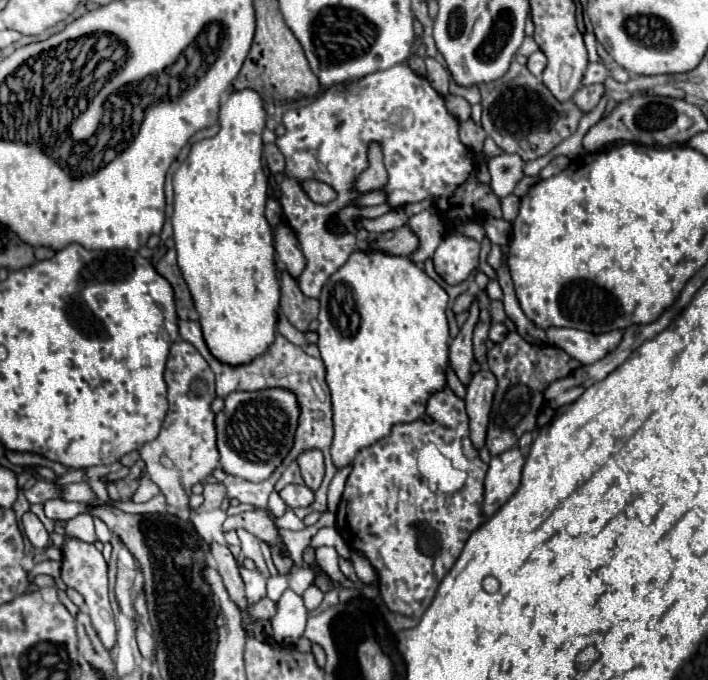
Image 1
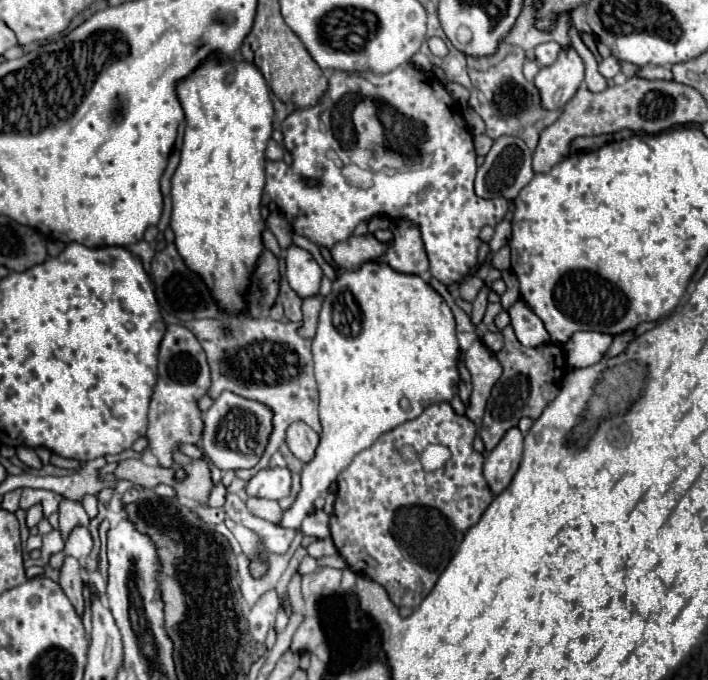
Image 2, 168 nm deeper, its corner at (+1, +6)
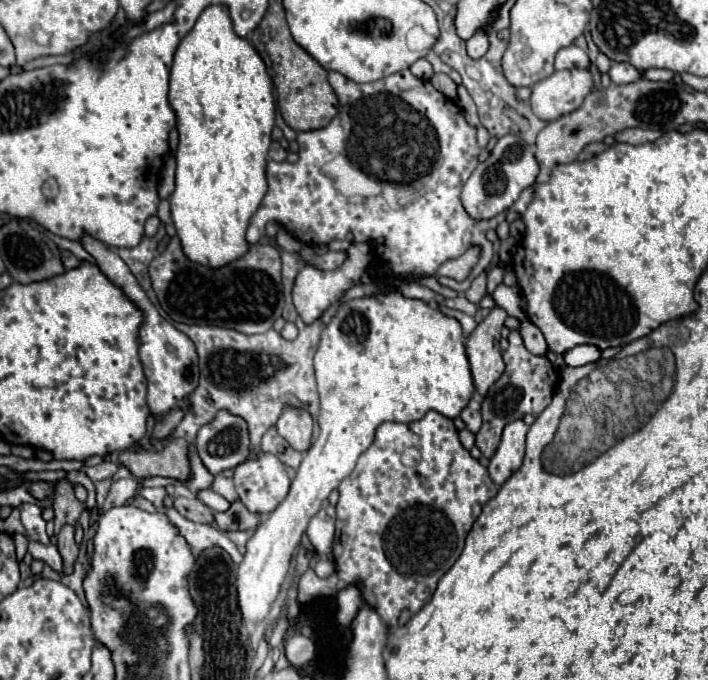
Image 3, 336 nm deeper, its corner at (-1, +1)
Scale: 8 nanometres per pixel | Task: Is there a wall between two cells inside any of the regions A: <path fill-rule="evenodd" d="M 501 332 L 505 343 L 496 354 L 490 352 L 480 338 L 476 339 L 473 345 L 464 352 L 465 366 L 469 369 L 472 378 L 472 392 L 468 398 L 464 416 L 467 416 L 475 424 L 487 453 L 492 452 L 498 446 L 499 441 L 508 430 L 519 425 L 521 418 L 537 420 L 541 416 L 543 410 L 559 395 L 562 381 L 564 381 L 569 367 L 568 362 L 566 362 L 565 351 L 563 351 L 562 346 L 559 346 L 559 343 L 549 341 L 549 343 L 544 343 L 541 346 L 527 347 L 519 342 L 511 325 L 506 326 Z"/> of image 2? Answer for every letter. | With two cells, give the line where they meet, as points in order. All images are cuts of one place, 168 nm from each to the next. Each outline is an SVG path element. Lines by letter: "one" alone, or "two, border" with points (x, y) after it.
A: two, border (496, 354), (495, 357), (501, 367), (501, 373), (490, 390), (478, 430)

